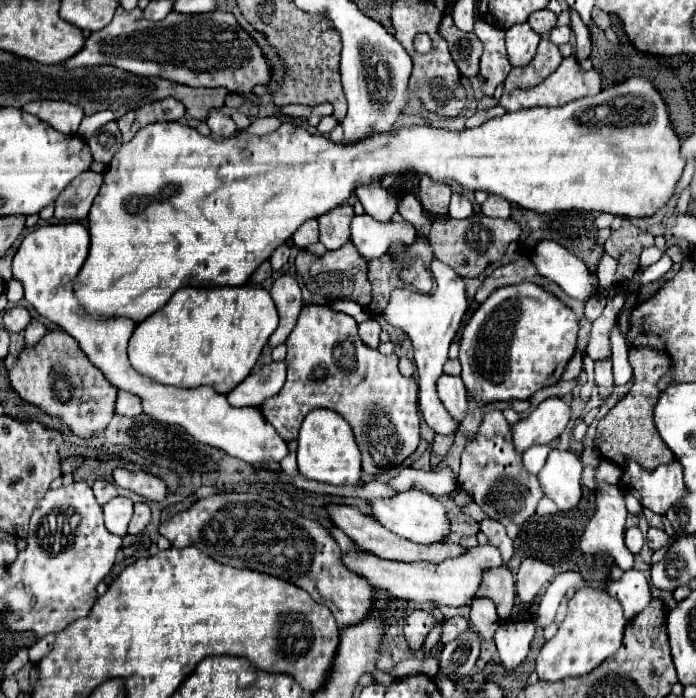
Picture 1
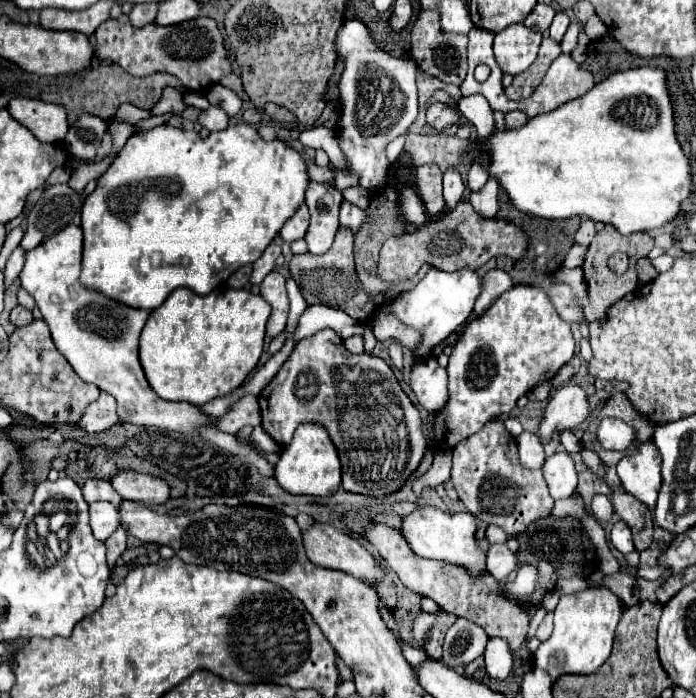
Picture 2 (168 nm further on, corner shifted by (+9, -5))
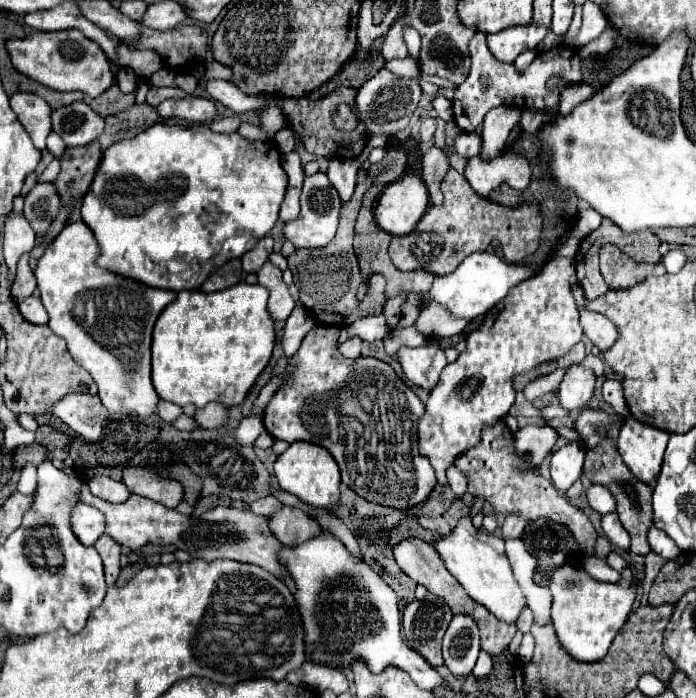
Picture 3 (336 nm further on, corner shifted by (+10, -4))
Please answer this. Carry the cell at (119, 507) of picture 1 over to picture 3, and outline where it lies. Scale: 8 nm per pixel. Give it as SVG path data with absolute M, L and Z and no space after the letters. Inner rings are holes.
M77 504L71 514L71 526L75 536L85 544L93 546L99 536L105 532L105 514L101 510L89 506L89 504Z

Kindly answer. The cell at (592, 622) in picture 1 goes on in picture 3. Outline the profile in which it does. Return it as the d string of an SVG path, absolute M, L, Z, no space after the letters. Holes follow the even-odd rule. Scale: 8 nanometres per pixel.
M563 566L555 570L549 590L553 594L553 626L563 650L579 662L597 662L605 658L615 634L631 612L635 588L597 582L585 570Z

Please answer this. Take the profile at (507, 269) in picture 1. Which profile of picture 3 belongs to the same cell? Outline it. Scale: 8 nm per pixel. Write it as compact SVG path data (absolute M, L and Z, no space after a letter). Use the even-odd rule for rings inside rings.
M579 284L573 286L573 296L575 296L575 302L577 302L577 310L579 310L579 316L581 316L581 326L583 326L585 336L601 352L605 352L617 340L615 326L603 314L591 312L591 310L585 308L585 294L583 294L583 290L581 290Z

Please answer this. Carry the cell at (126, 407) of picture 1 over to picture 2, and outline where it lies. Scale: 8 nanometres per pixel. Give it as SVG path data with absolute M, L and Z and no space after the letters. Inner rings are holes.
M100 393L100 399L86 405L86 411L82 413L82 419L78 419L78 427L84 429L90 435L102 433L116 423L118 423L116 403L114 403L114 397L108 395L108 393Z

